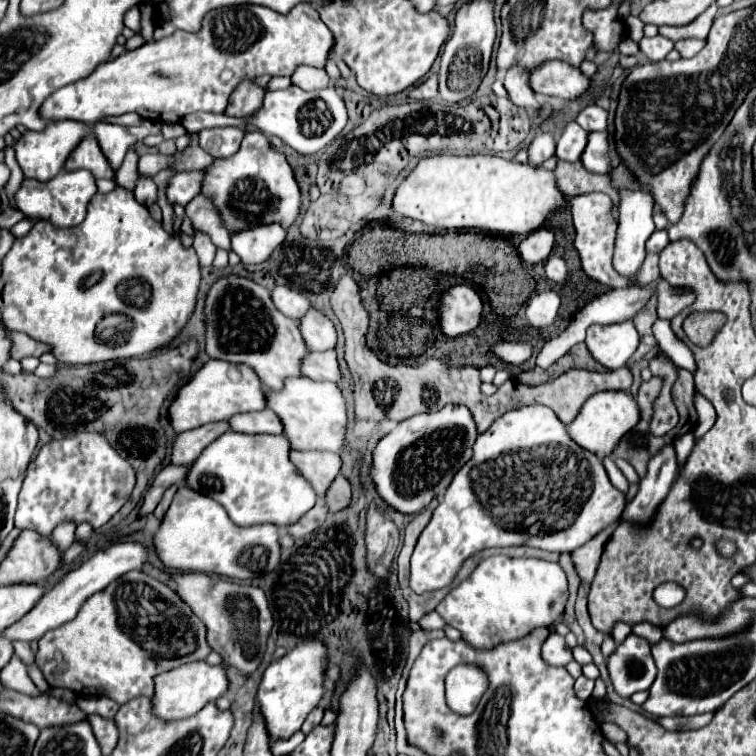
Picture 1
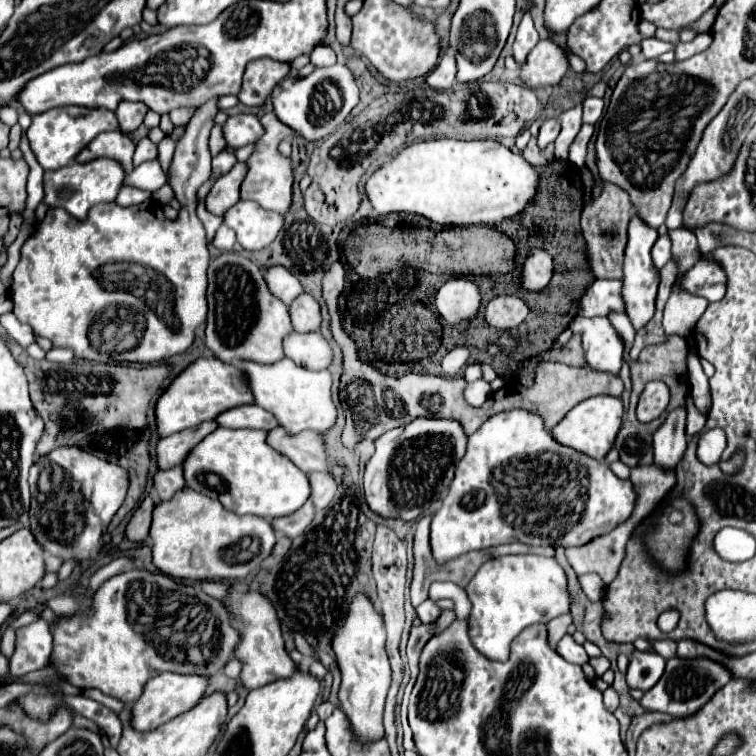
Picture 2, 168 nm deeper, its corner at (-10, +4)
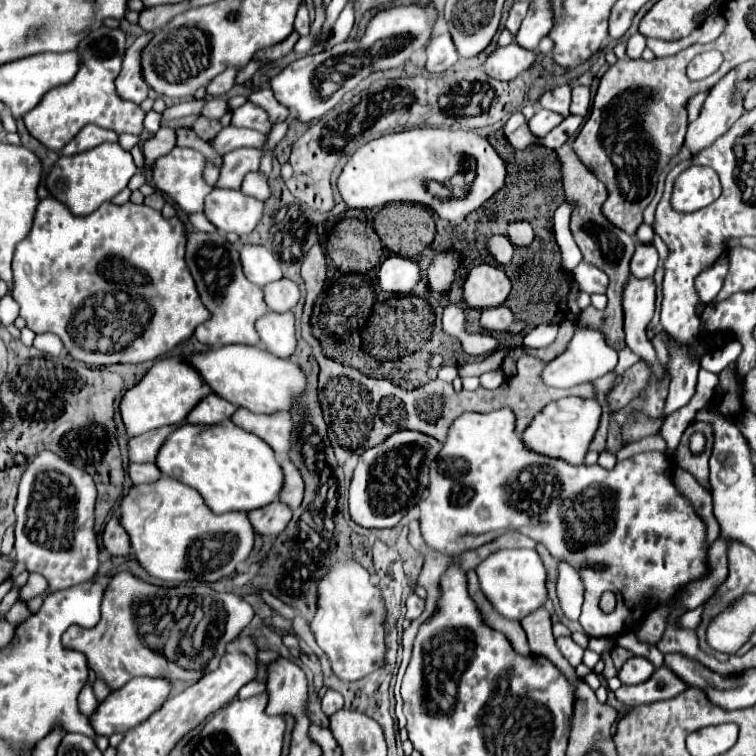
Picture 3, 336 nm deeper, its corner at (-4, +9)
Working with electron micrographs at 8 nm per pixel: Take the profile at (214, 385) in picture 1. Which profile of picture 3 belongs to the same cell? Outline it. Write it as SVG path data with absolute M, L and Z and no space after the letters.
M163 358L159 360L145 378L125 392L121 400L121 418L129 436L139 436L149 430L169 426L169 424L185 424L189 412L209 394L213 394L211 386L203 380L203 376L183 358Z

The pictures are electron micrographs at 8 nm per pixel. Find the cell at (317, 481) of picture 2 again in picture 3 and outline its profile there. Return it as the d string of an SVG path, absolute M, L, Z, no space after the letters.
M283 460L281 468L283 468L283 474L285 474L285 490L281 492L279 500L289 504L293 510L297 510L301 506L303 494L305 494L303 476L301 476L299 468L291 460Z

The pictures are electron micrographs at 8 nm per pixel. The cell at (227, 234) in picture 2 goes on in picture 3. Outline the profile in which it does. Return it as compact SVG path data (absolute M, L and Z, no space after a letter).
M191 214L189 220L191 220L193 228L199 232L217 232L217 228L205 218L205 214Z

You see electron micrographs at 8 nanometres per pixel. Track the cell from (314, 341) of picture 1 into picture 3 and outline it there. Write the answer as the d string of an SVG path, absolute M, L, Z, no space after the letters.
M283 278L281 282L273 282L271 286L265 286L263 292L265 292L265 302L269 310L279 312L279 314L291 312L301 298L299 286L287 278Z

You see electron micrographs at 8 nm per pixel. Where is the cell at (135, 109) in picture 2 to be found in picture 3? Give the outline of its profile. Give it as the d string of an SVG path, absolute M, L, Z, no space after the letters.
M143 34L139 36L131 48L127 48L125 58L123 58L123 70L115 80L117 86L117 94L119 98L125 98L127 102L135 102L141 104L147 98L149 88L145 86L143 78L141 78L141 68L139 68L139 58L141 58L141 50L145 46L145 42L151 38L153 34Z

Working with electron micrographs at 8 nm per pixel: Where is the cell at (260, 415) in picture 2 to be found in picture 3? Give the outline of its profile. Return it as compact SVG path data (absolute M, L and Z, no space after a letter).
M211 394L209 398L203 398L203 402L193 408L193 414L187 418L189 424L217 424L235 414L237 406L219 398L217 394Z

